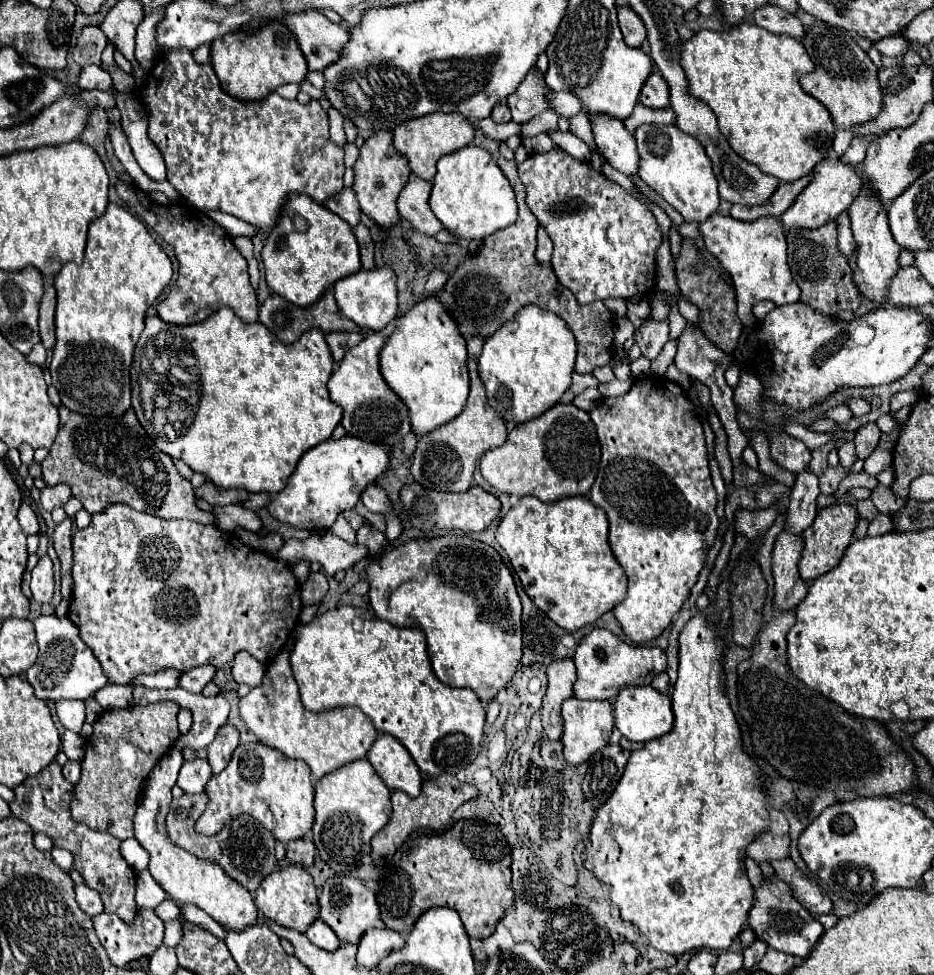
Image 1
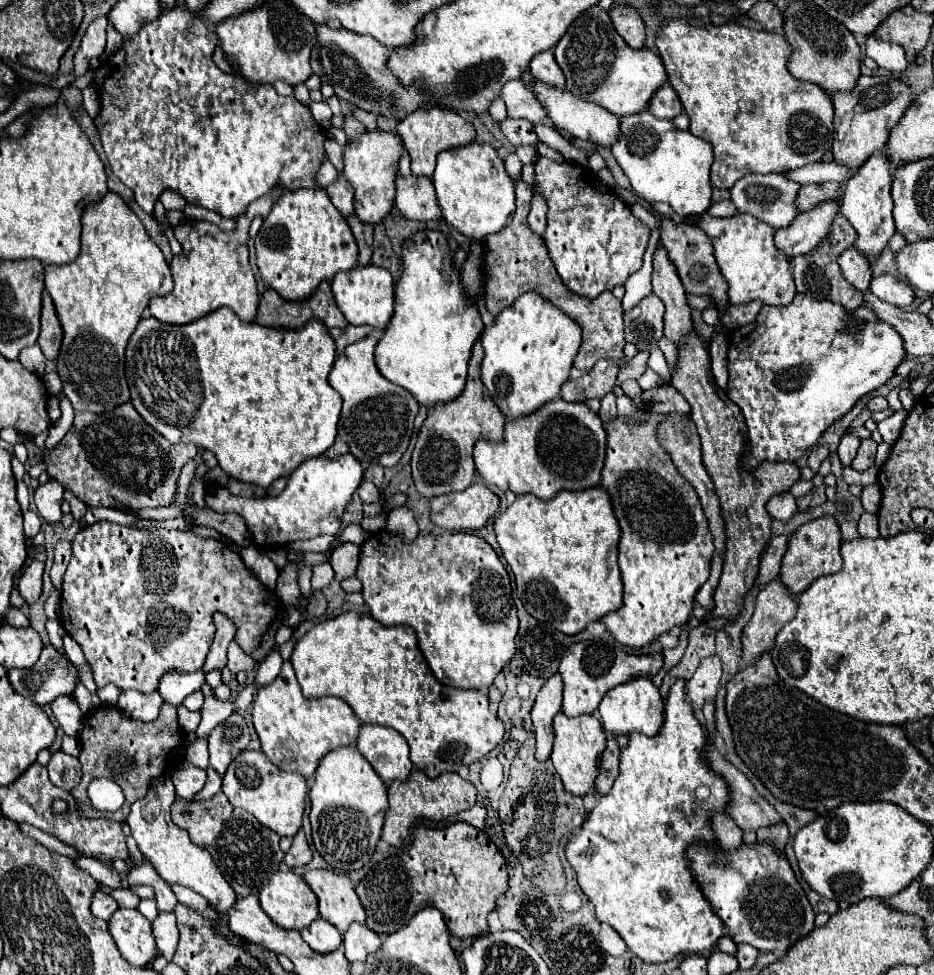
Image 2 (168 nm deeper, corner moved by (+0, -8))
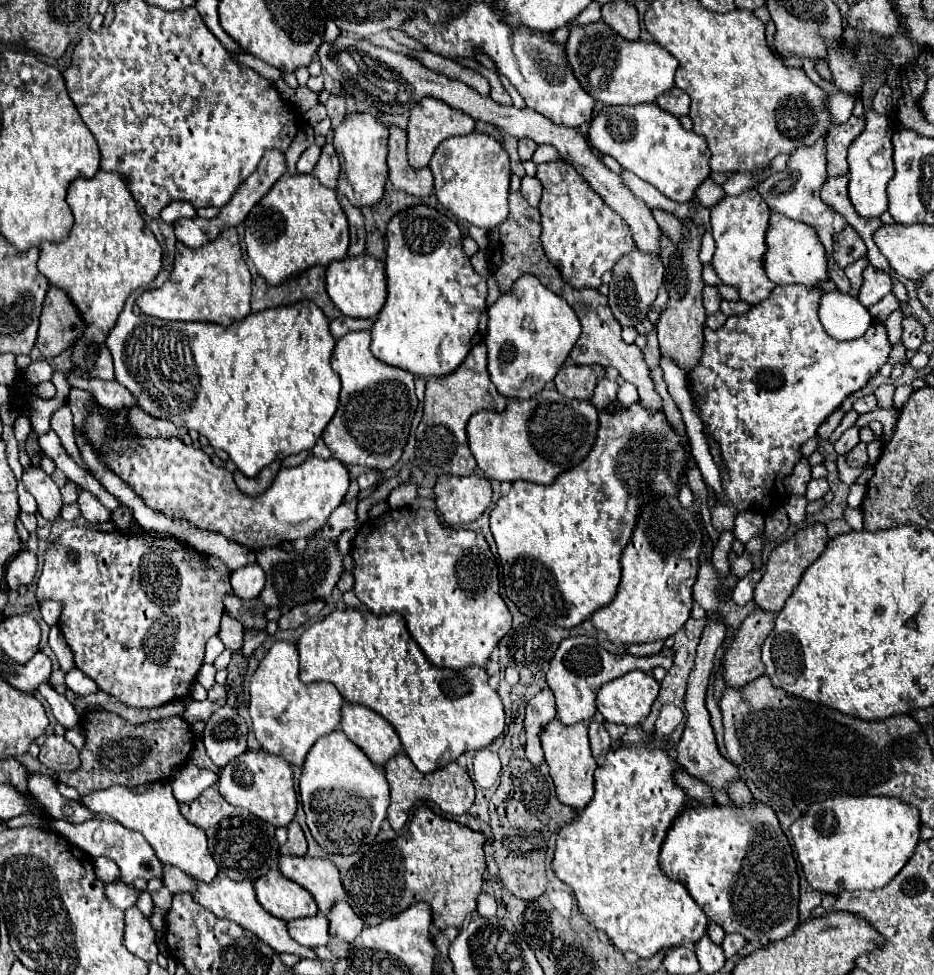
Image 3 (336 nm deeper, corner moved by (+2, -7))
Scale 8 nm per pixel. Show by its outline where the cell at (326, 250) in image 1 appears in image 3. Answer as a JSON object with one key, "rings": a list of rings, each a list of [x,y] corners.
{"rings":[[[313,174],[281,176],[271,192],[251,210],[245,226],[249,258],[267,284],[283,284],[283,280],[303,272],[303,268],[311,268],[311,264],[329,266],[347,256],[347,216],[337,200],[337,192],[319,184]]]}

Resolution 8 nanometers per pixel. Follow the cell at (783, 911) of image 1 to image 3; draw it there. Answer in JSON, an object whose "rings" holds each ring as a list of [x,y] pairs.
{"rings":[[[757,802],[755,810],[741,806],[737,806],[737,810],[721,806],[703,808],[691,804],[669,828],[659,862],[661,870],[669,878],[683,882],[707,918],[719,924],[727,934],[739,932],[745,940],[777,942],[791,936],[799,926],[799,876],[791,846],[779,828],[775,812],[761,802]]]}

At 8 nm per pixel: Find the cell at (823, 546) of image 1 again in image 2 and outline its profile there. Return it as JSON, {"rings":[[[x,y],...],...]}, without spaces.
{"rings":[[[817,517],[805,525],[801,525],[789,537],[779,579],[793,593],[793,597],[799,597],[807,589],[807,585],[811,585],[815,579],[841,571],[843,561],[839,555],[839,545],[841,545],[841,533],[839,533],[839,525],[833,517]]]}

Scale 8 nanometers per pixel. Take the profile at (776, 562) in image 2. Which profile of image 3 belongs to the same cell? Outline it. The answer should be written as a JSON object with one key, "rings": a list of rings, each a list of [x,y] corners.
{"rings":[[[751,570],[747,576],[743,576],[741,580],[739,580],[739,584],[737,584],[737,588],[733,590],[733,600],[737,602],[737,604],[747,604],[751,598],[753,598],[753,592],[755,592],[755,586],[757,586],[757,582],[761,580],[761,572],[759,570]]]}

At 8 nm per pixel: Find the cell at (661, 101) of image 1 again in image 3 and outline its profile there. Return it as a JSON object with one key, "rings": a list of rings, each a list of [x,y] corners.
{"rings":[[[673,86],[663,96],[657,98],[657,106],[679,118],[679,116],[689,114],[689,96],[683,90],[679,90],[677,86]]]}

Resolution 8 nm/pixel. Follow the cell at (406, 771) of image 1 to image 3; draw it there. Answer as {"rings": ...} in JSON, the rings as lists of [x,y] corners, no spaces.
{"rings":[[[343,704],[341,730],[377,766],[385,766],[387,760],[401,752],[401,740],[395,728],[377,712],[359,704]]]}

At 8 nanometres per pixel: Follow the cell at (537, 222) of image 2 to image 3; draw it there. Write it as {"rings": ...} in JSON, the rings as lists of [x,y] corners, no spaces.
{"rings":[[[523,176],[521,194],[533,208],[537,208],[539,200],[541,200],[541,184],[539,184],[539,180],[535,176]]]}

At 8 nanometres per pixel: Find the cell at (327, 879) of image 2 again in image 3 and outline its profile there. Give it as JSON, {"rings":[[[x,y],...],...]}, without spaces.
{"rings":[[[281,856],[281,872],[313,894],[323,916],[327,916],[339,900],[347,898],[339,870],[331,860],[309,856]]]}

